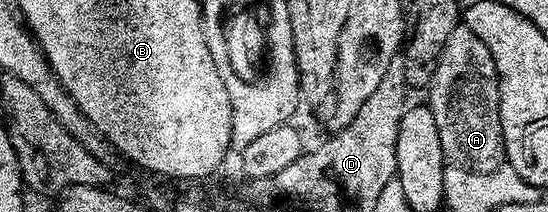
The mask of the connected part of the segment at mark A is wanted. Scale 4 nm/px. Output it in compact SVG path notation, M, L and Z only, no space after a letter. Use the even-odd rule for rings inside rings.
M461 20L448 39L431 77L428 93L441 129L445 160L472 172L491 170L503 160L500 72L486 40Z

